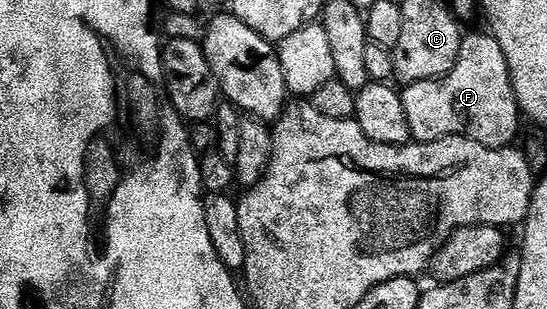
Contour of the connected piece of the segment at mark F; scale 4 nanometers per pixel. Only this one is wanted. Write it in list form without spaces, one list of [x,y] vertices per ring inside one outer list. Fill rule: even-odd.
[[[466,33],[461,40],[455,68],[435,82],[411,82],[400,91],[409,133],[418,142],[440,138],[470,138],[484,146],[503,150],[514,145],[513,137],[523,115],[513,91],[509,65],[492,33]]]

